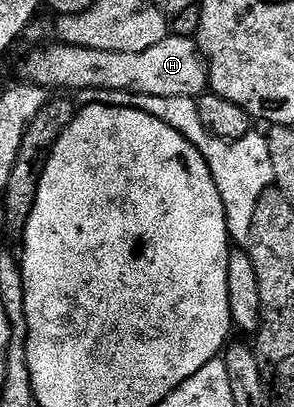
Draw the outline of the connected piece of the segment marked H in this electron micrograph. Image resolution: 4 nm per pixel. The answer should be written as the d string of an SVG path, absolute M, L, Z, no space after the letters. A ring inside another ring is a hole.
M168 35L157 43L157 47L149 47L149 51L97 51L76 45L54 43L48 49L36 48L27 57L23 65L23 73L32 85L40 85L42 89L104 89L105 91L125 91L126 93L140 93L161 99L177 99L178 97L194 97L196 99L208 92L207 63L199 53L198 44L187 37Z

